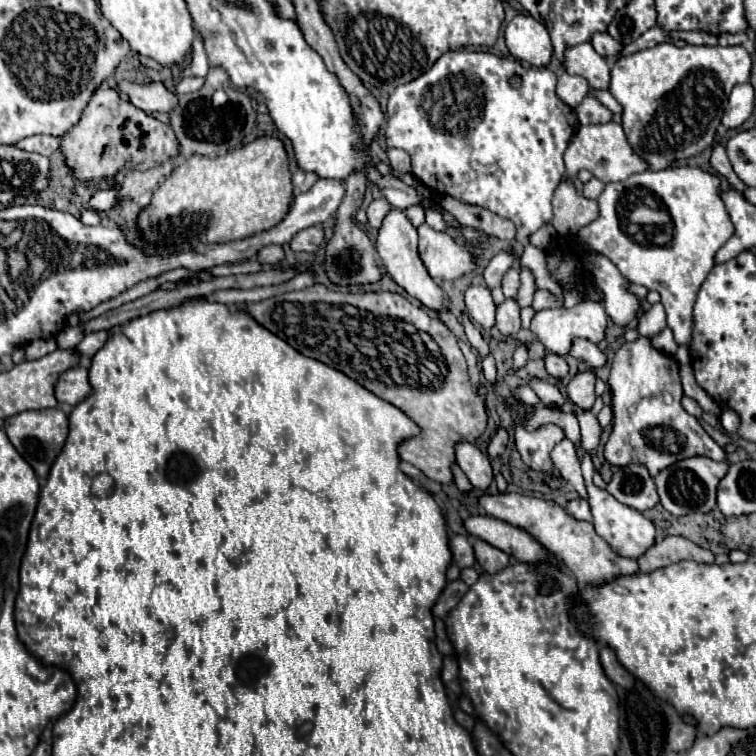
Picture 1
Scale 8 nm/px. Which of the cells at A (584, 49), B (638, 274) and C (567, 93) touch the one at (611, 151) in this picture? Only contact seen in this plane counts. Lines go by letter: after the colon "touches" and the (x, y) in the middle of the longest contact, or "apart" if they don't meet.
A: apart
B: touches (627, 177)
C: apart

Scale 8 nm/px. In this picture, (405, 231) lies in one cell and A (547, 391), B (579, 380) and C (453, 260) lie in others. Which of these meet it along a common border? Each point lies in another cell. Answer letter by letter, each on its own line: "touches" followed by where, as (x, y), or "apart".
A: apart
B: apart
C: touches (422, 260)

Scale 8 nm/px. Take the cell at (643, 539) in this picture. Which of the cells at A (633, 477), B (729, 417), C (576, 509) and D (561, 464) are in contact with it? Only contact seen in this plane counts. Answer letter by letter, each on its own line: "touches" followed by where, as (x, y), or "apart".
A: touches (623, 503)
B: apart
C: touches (590, 510)
D: touches (583, 477)

